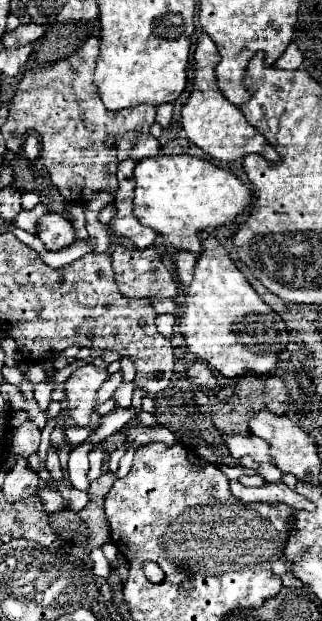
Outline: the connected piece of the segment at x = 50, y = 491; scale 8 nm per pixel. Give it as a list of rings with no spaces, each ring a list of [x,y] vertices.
[[[41,488],[37,494],[45,502],[45,506],[47,506],[45,510],[47,512],[55,512],[55,510],[69,508],[69,500],[65,500],[57,488]]]

